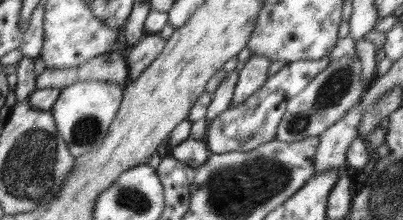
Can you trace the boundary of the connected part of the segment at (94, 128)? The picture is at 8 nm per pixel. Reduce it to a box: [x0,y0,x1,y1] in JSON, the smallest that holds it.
[50,80,124,157]

